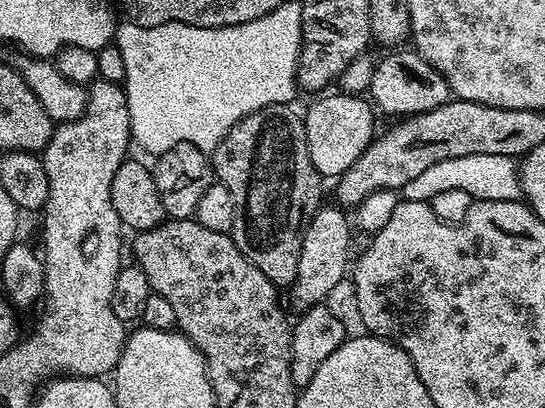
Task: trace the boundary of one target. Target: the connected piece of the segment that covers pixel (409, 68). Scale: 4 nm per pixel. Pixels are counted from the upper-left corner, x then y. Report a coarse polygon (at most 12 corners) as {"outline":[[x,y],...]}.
{"outline":[[413,49],[374,64],[369,102],[409,117],[450,102],[442,74]]}

